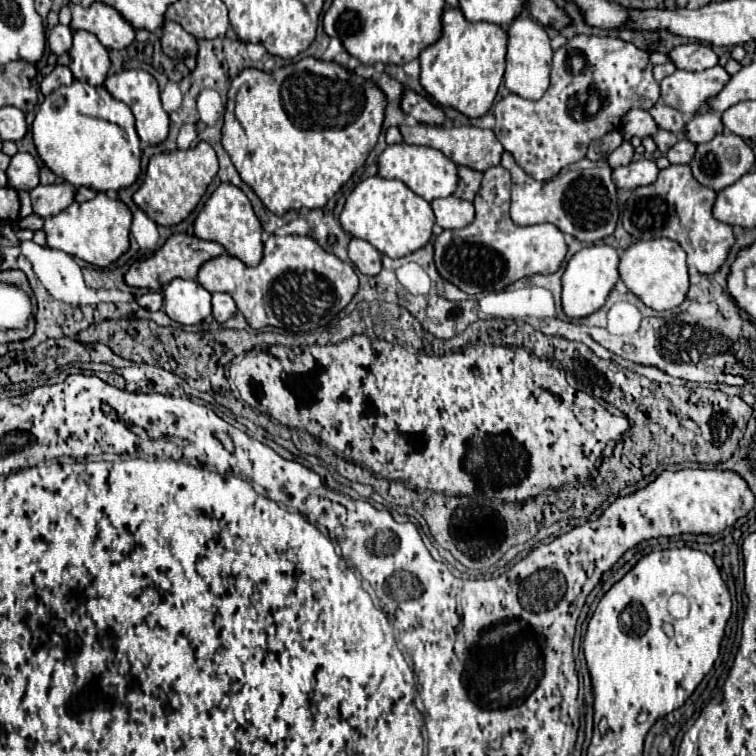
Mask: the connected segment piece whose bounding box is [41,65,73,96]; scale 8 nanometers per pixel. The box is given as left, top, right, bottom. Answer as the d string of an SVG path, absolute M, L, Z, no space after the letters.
M57 65L57 67L41 81L41 93L47 96L51 91L58 89L59 85L71 85L71 83L73 83L73 75L71 75L69 67Z

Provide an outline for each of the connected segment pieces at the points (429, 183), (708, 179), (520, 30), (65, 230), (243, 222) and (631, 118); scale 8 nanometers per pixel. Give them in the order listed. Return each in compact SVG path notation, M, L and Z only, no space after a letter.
M407 143L387 145L387 149L379 155L379 177L383 179L399 179L403 181L415 195L425 201L433 201L437 197L449 197L457 187L457 165L447 159L441 151L433 147L417 147Z
M723 131L711 141L697 145L689 167L701 185L721 191L745 175L753 167L753 161L751 147L741 137Z
M519 15L507 29L507 69L503 83L505 87L525 99L541 99L549 87L549 71L551 71L550 38L545 29L531 19L529 15Z
M97 193L97 197L91 201L73 203L59 215L47 217L43 231L47 233L47 245L51 249L61 249L95 267L107 267L129 249L129 227L129 207L119 199L111 199L105 193Z
M221 183L213 191L213 195L205 201L193 227L195 227L195 235L199 239L221 243L225 247L227 255L237 257L247 267L259 265L259 261L263 257L263 243L261 243L261 231L263 229L261 229L259 219L253 213L253 207L251 207L247 195L239 187L235 187L231 183Z
M631 109L623 119L621 119L621 135L629 141L633 135L637 137L649 137L657 131L655 121L651 119L649 111L645 109Z

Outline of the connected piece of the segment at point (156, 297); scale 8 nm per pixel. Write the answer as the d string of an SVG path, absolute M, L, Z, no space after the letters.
M147 291L137 299L137 303L147 311L159 311L163 307L163 295L157 291Z

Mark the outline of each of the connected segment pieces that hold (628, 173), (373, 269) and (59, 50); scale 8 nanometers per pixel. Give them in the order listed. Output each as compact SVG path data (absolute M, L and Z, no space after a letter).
M639 159L639 161L631 161L629 165L613 169L613 181L619 189L635 189L641 185L655 183L657 173L659 173L659 169L657 169L655 161Z
M351 239L349 259L357 265L363 275L379 275L381 271L381 253L361 239Z
M55 25L49 33L49 47L55 55L63 55L71 49L71 29L65 27L65 25Z

